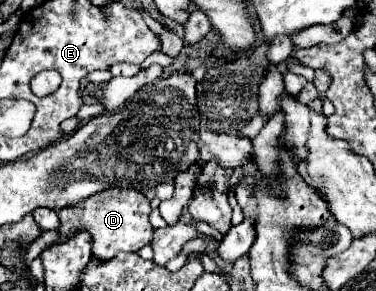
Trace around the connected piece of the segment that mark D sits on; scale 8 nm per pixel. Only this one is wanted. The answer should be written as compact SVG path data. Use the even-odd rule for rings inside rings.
M106 189L98 195L86 197L82 203L74 207L64 207L58 211L60 227L58 227L58 243L74 237L78 231L88 231L92 235L92 255L98 261L110 261L120 251L140 251L152 239L152 225L148 221L150 201L138 193L136 189Z

